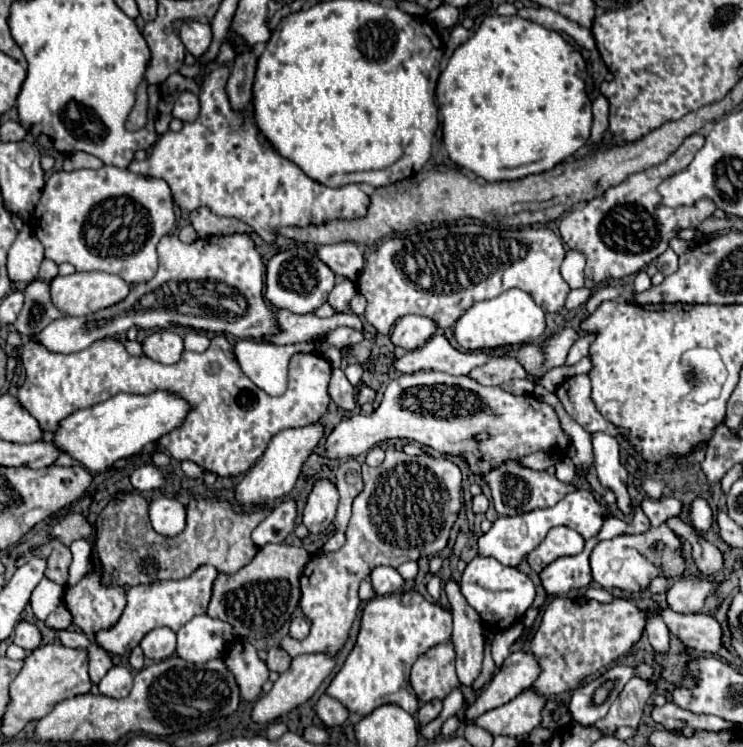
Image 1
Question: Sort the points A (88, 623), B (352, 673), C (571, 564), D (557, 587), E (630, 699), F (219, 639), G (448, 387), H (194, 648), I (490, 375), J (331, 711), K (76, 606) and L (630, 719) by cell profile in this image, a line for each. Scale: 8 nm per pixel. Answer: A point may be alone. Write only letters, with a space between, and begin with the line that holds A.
A K
B
C D
E L
F H
G
I
J

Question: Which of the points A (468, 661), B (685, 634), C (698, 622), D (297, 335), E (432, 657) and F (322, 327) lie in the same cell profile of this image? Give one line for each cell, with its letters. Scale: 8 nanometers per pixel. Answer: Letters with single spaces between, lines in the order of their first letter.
A
B C
D F
E

